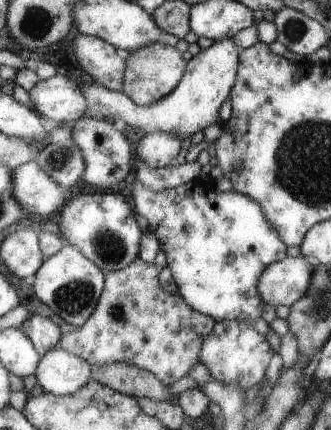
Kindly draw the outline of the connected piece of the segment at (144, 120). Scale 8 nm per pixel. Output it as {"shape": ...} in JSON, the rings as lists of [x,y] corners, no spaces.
{"shape":[[[221,39],[199,54],[192,56],[187,63],[185,76],[179,81],[177,88],[163,97],[161,101],[150,105],[139,105],[125,93],[116,93],[99,86],[97,83],[78,82],[91,113],[97,112],[101,117],[113,116],[114,120],[125,122],[128,129],[139,128],[147,133],[171,133],[185,139],[195,132],[217,122],[222,104],[230,98],[237,78],[240,48],[233,39]]]}

